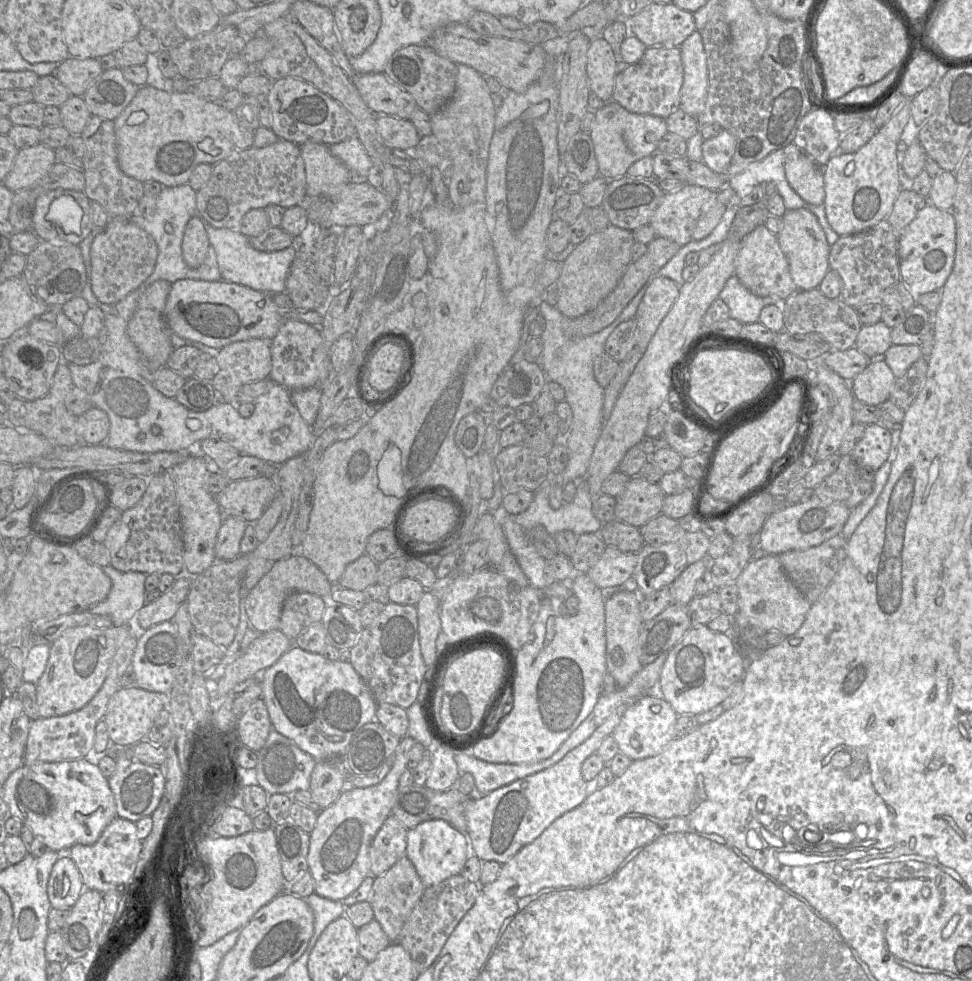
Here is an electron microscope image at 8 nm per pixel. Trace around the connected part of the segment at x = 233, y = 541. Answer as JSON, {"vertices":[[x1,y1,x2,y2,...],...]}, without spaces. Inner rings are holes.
{"vertices":[[224,517,215,544,217,561,232,560,240,555,240,542,247,525,242,518]]}

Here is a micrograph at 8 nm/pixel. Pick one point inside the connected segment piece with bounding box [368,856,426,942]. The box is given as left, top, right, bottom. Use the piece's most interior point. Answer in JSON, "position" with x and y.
{"position":[394,894]}

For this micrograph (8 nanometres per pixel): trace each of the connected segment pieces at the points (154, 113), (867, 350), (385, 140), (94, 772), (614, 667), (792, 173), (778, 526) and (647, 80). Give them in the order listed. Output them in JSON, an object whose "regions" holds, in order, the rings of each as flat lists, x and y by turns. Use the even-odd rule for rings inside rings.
{"regions":[[[141,86,131,102,113,120,120,169,141,182,157,181,163,187,188,183,193,169,200,163,215,164,238,151,252,146,254,131,241,127,233,111,190,91,163,91]],[[879,321,873,325,862,326,854,347,866,357,872,358,883,357,891,346,891,328]],[[377,115,377,132,382,143,391,149,412,150,421,136,409,120,388,115]],[[85,758,24,764,16,769,2,785,2,797,9,806,10,816,20,819,24,825,29,826,37,839,56,852,69,849,76,844,94,844,107,825,118,816,114,794,108,779,103,776,98,765]],[[622,588,607,594,605,603,607,672,615,679,618,688,625,688,643,668,636,655,636,643,644,624,639,611,641,596,634,588]],[[793,142,784,148,784,169,790,187,808,204,821,205,825,200,823,167,818,166]],[[804,499,797,504,776,509,757,535,757,545,770,555,818,546,841,533,850,511,843,504,825,504,818,499]],[[649,47,635,64,624,65,619,61,612,101,619,103,629,112,666,119,680,107,683,79,684,68,679,47]]]}

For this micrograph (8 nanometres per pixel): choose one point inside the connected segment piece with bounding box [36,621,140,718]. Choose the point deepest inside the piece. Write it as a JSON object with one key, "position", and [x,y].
{"position":[79,660]}

